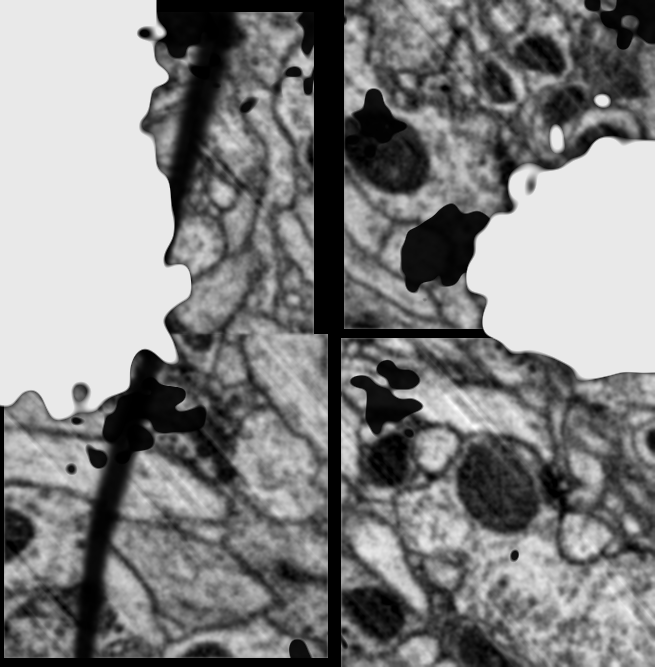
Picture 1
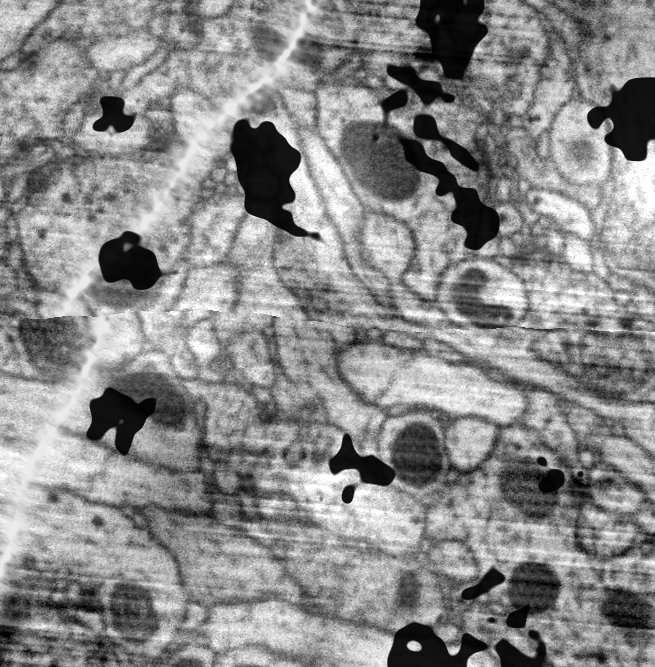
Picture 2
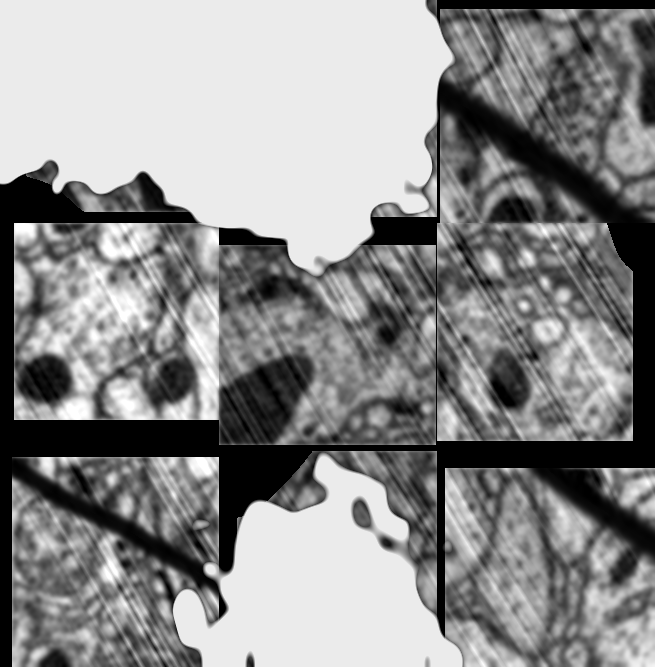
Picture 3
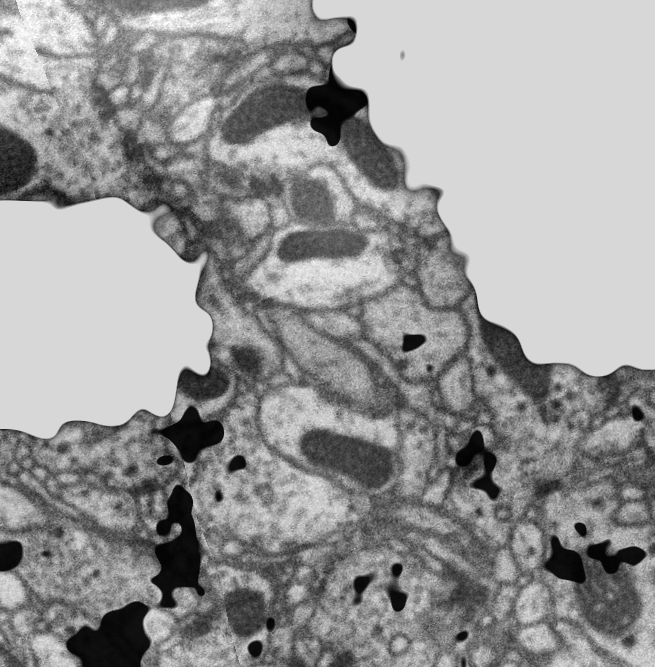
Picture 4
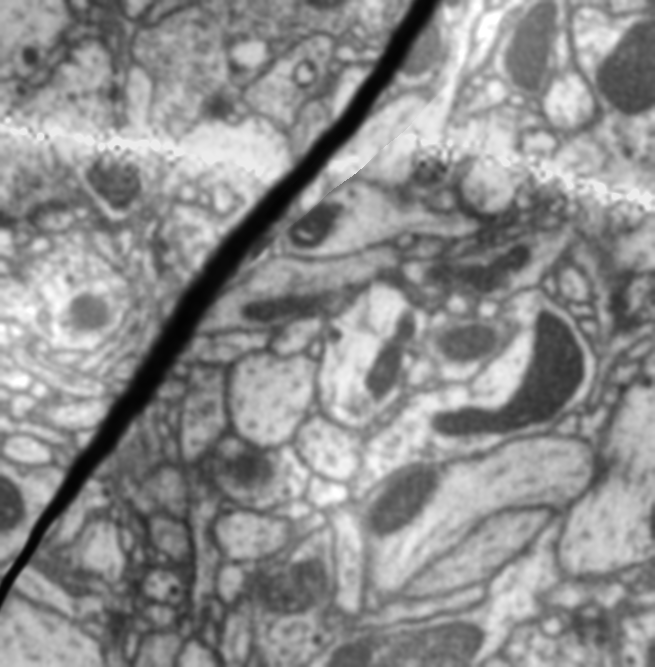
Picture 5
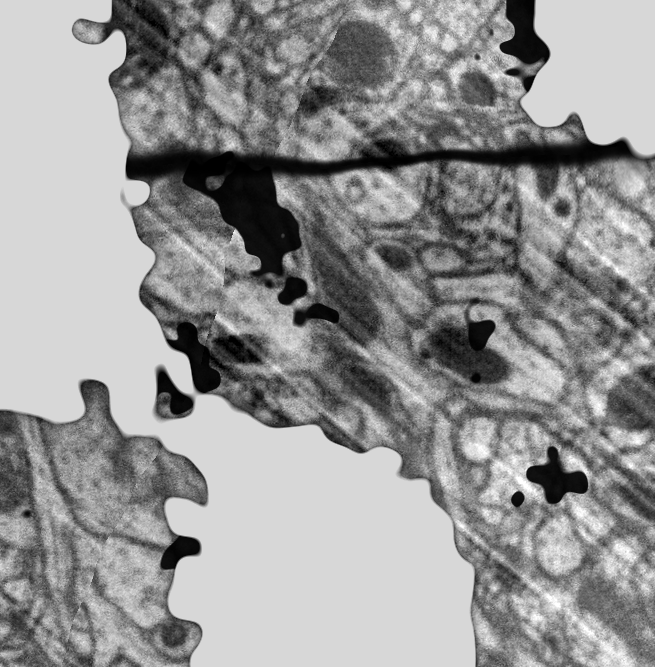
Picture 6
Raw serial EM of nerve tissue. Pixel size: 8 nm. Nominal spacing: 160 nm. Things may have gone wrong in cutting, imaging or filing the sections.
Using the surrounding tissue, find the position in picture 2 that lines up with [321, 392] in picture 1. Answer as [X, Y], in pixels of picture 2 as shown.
[364, 397]

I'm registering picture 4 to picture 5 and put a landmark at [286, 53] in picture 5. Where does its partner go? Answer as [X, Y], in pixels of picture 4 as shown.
[70, 514]

